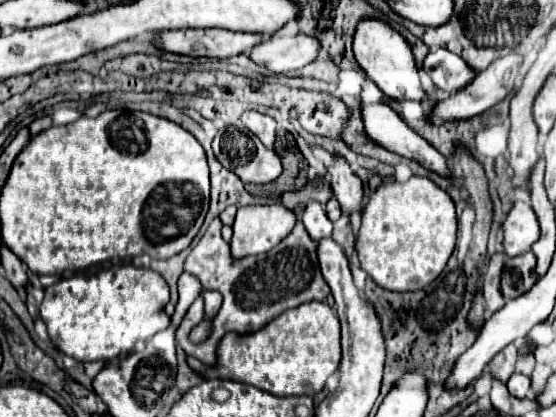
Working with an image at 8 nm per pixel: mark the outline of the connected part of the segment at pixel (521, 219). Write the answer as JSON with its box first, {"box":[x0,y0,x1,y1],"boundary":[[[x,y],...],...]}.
{"box":[504,199,540,257],"boundary":[[[516,199],[514,209],[504,221],[504,251],[508,257],[516,257],[528,251],[540,239],[540,225],[536,213],[526,199]]]}

